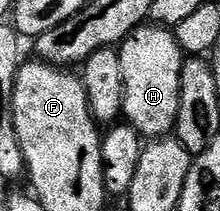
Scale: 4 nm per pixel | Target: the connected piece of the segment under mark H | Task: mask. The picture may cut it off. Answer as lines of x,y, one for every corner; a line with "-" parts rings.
163,25
136,28
119,44
124,74
123,118
141,137
164,137
176,126
180,104
180,74
186,58
175,34

